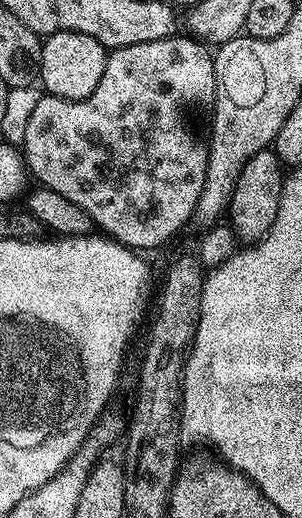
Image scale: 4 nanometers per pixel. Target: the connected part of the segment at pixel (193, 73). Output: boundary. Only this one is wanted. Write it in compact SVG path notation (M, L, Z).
M175 35L156 39L152 43L136 43L132 47L113 50L106 58L104 75L92 95L88 95L83 101L66 101L63 97L52 97L49 95L39 96L32 115L28 118L28 127L24 130L24 139L20 142L21 152L29 176L34 177L39 186L43 189L51 189L64 195L76 207L83 209L91 222L98 225L105 236L120 242L127 249L135 251L146 251L142 249L158 249L165 241L170 241L198 212L198 200L200 191L206 182L206 154L207 150L202 149L190 138L186 125L182 122L182 104L185 101L206 101L209 102L214 96L214 53L201 40L193 36L181 37Z

